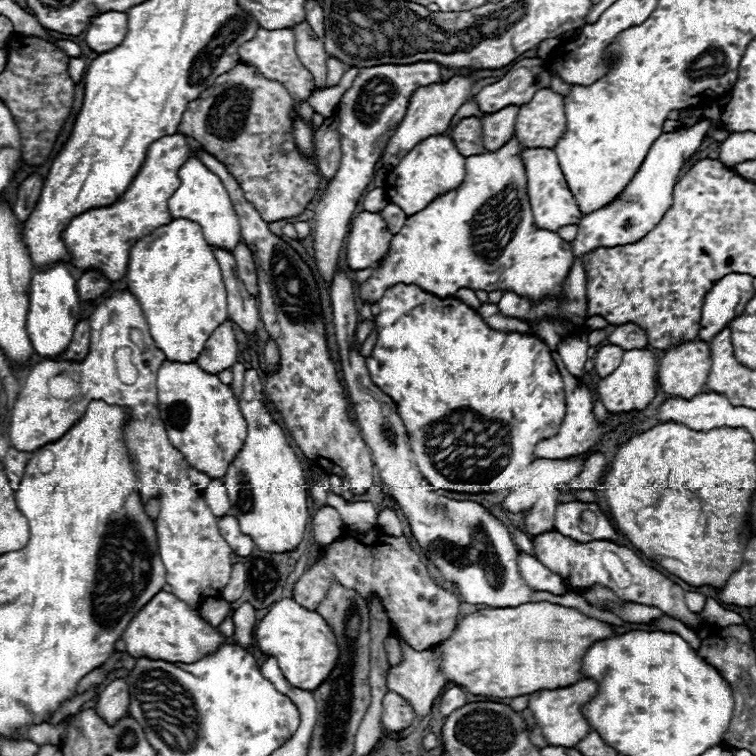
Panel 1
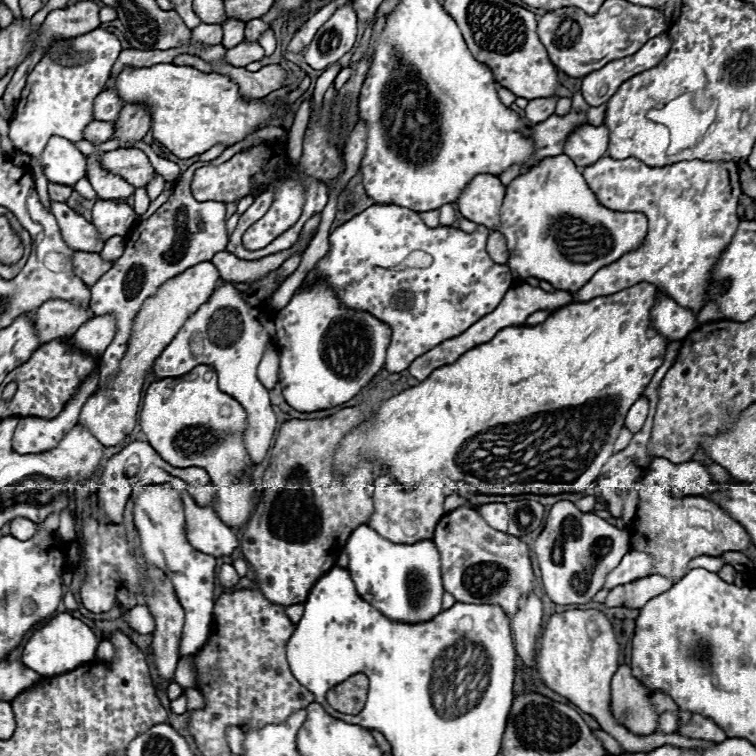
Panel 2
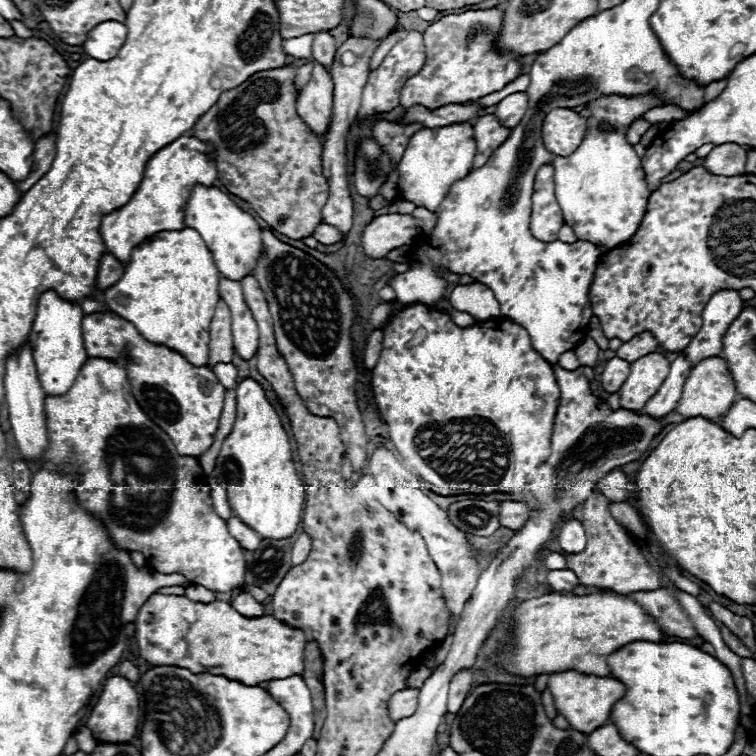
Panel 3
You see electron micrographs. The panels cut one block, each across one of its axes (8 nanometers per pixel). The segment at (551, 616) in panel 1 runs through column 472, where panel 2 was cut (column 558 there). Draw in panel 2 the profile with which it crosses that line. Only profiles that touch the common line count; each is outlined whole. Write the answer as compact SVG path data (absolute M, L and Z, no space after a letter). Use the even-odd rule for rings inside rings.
M566 610L560 614L552 614L542 640L540 650L536 656L536 666L542 682L554 690L556 694L568 698L574 706L578 706L582 712L592 714L600 728L606 730L610 736L614 736L624 752L650 752L660 746L678 746L678 748L694 748L694 746L712 746L712 742L700 742L692 738L684 738L680 734L662 734L654 732L650 736L634 736L632 732L626 732L620 724L612 720L612 714L608 710L610 706L610 680L618 668L618 654L620 646L616 642L614 630L610 620L598 612L598 610Z

